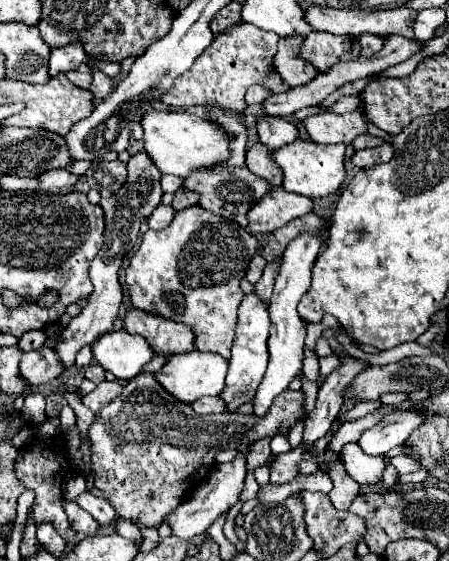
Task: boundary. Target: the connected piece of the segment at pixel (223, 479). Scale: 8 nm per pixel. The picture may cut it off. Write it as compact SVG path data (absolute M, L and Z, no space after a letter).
M241 443L237 447L237 455L235 461L231 463L223 463L223 465L213 465L213 471L209 471L209 479L203 479L201 485L197 487L197 491L193 493L191 499L187 499L185 503L181 503L181 507L177 507L177 511L173 511L173 515L169 515L167 523L173 527L173 533L181 539L189 539L193 535L203 533L217 517L219 513L227 511L229 507L233 507L239 499L239 493L245 485L245 477L247 477L247 455L251 451L253 443Z

